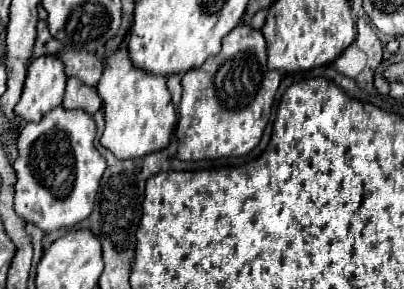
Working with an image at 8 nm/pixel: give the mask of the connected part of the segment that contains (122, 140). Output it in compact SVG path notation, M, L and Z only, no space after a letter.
M121 46L105 60L105 70L97 84L97 90L103 100L107 122L101 144L117 158L139 158L169 146L177 124L177 112L171 104L165 76L153 76L133 68L127 50Z

